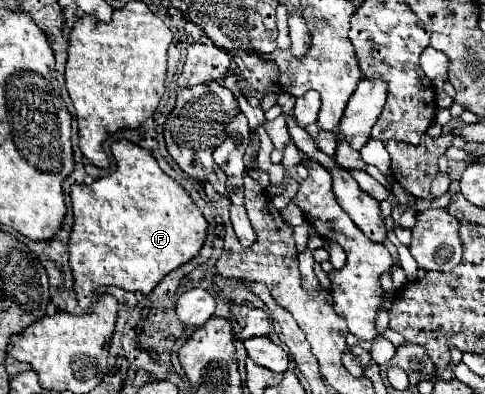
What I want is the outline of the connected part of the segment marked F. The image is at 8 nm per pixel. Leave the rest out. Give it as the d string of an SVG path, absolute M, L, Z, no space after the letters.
M119 140L113 144L117 170L93 184L71 186L71 210L73 230L69 240L69 266L75 278L75 296L81 308L89 308L93 294L101 286L119 286L127 292L151 294L153 288L171 270L177 270L185 262L193 260L205 244L209 222L195 206L191 196L169 178L157 164L157 160L141 146Z

